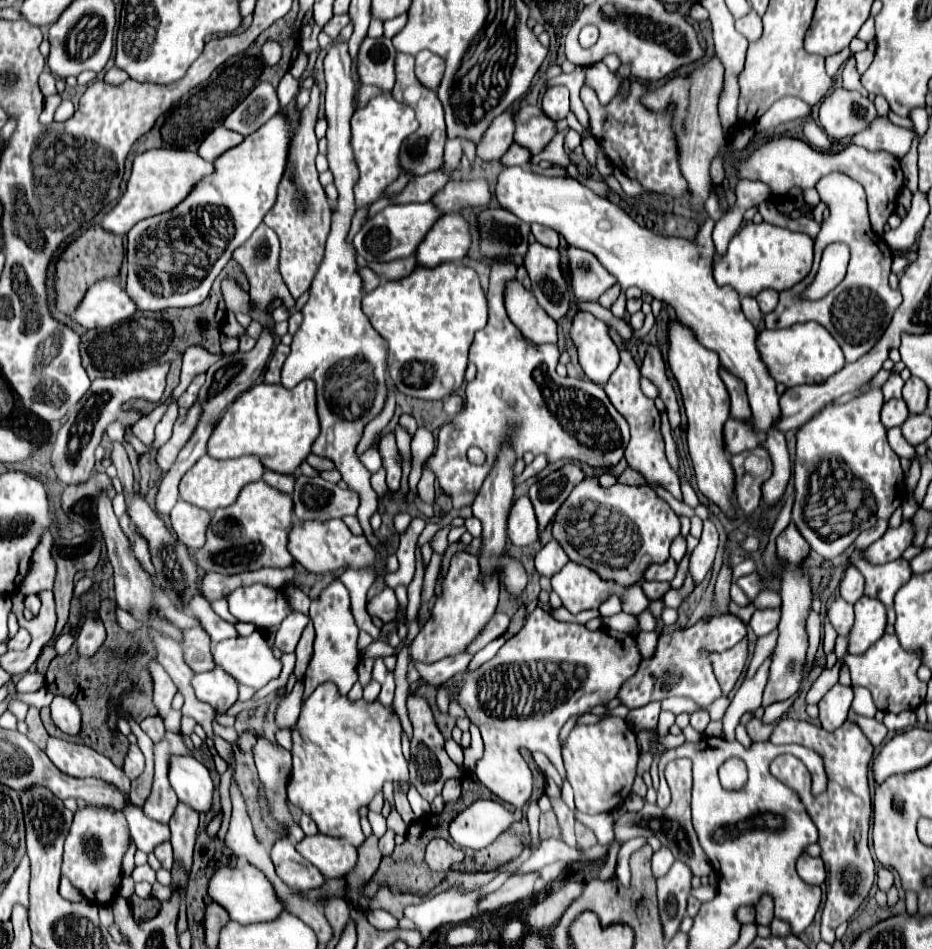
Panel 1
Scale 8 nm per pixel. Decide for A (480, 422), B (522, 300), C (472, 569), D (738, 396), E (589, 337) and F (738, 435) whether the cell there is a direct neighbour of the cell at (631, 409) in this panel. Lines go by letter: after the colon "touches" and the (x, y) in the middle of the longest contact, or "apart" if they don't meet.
A: touches (621, 414)
B: apart
C: apart
D: apart
E: touches (614, 370)
F: apart

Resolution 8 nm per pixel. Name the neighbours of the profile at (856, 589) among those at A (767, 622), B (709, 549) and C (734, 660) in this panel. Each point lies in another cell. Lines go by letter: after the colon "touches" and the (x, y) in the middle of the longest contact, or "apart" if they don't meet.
A: apart
B: apart
C: apart

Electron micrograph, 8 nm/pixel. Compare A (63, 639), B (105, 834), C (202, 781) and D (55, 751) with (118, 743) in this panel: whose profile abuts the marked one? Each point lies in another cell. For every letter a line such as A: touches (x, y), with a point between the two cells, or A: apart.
A: touches (68, 650)
B: apart
C: apart
D: touches (88, 747)

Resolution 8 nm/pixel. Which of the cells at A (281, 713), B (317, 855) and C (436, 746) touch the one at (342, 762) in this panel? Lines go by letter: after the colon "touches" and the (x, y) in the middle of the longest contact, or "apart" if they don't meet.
A: touches (298, 715)
B: touches (338, 837)
C: touches (409, 776)

